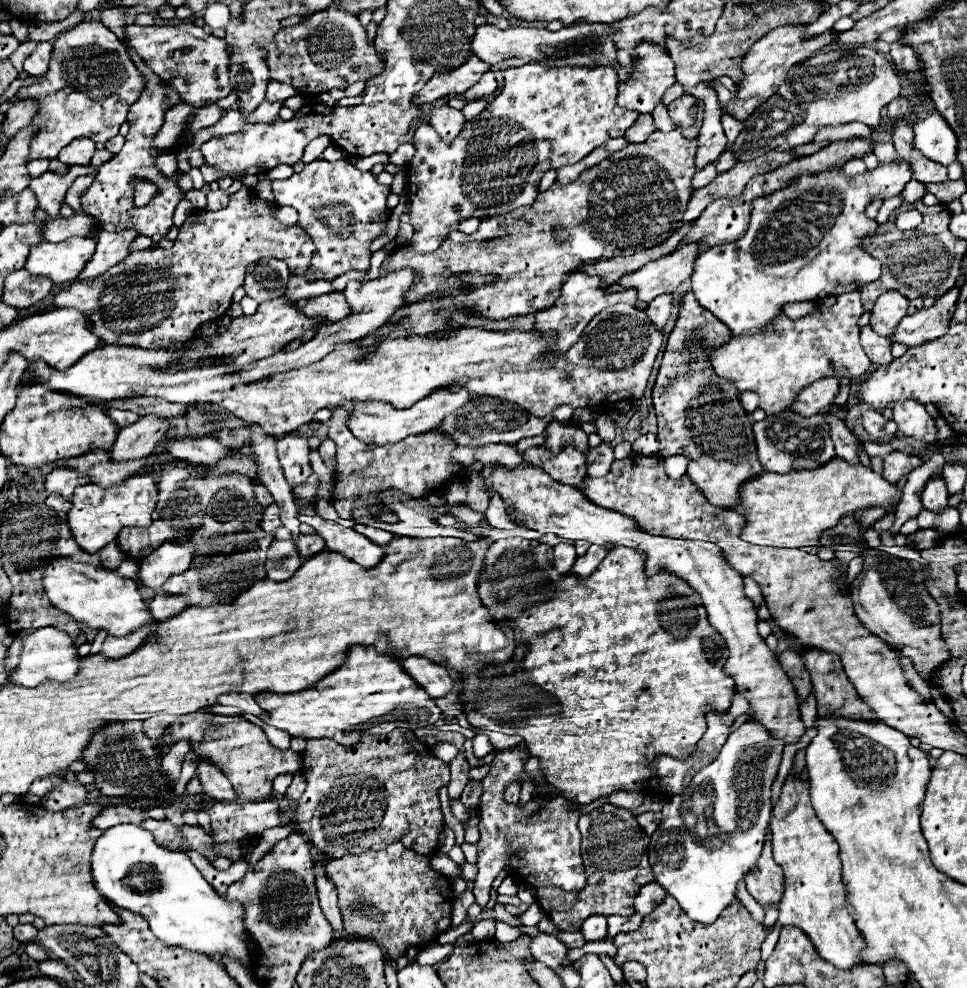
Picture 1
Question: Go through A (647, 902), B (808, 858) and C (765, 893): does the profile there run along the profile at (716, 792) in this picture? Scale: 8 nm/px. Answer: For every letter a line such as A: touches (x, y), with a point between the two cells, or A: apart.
A: touches (662, 886)
B: touches (770, 816)
C: touches (756, 860)

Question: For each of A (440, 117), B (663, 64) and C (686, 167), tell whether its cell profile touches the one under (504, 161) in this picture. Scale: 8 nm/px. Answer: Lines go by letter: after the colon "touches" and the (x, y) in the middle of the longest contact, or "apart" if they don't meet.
A: touches (440, 135)
B: touches (621, 105)
C: touches (511, 209)

